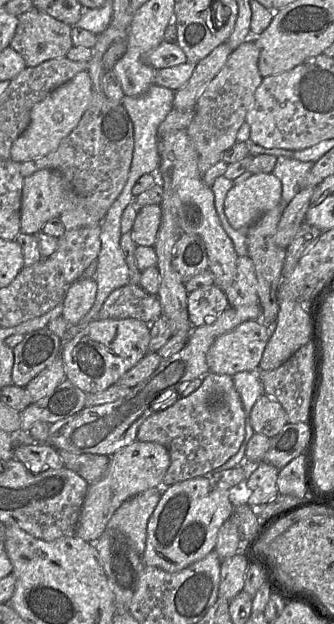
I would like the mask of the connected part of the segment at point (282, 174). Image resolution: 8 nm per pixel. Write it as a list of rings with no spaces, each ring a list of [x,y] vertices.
[[[278,156],[272,172],[282,183],[282,201],[286,207],[294,196],[303,189],[303,181],[309,175],[314,163],[296,158]]]

